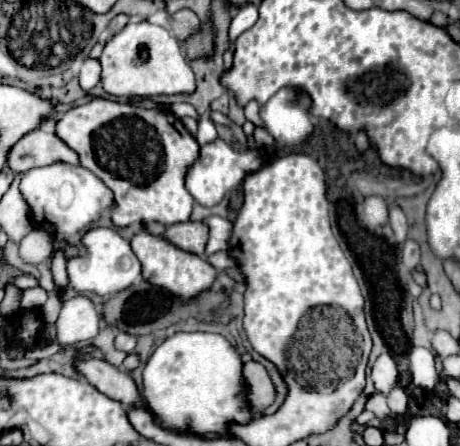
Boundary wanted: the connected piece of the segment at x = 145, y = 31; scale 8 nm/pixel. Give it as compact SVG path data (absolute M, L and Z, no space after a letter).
M149 21L127 23L111 41L107 41L99 57L103 67L101 85L105 93L115 99L155 97L155 95L191 95L195 91L195 77L187 63L179 41L163 27Z

